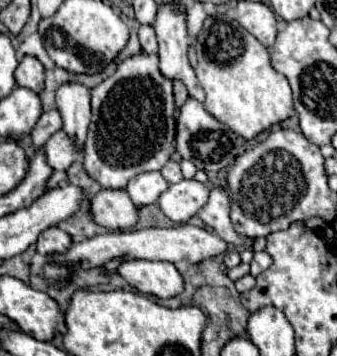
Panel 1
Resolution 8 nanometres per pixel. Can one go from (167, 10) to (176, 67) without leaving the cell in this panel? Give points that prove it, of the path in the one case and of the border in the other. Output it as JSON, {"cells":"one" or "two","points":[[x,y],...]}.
{"cells":"one","points":[[169,39]]}

